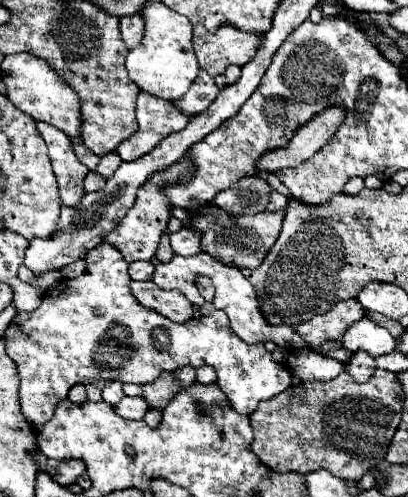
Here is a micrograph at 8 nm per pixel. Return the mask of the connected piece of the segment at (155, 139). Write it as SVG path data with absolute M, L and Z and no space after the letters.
M139 92L137 100L137 122L139 130L127 142L121 142L117 152L125 162L137 160L143 154L153 150L153 144L159 144L171 132L183 130L195 116L183 116L181 110L167 100L155 98L147 92Z

